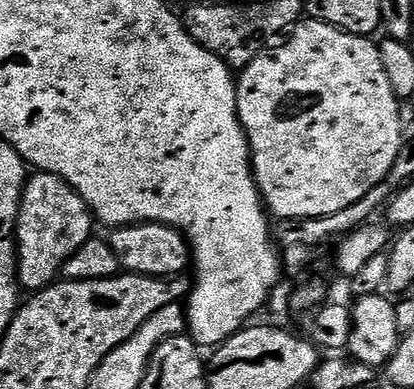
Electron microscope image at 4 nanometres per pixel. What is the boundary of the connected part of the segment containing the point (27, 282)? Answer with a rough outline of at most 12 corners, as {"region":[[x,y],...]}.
{"region":[[33,172],[17,226],[18,280],[47,288],[93,240],[86,199]]}

